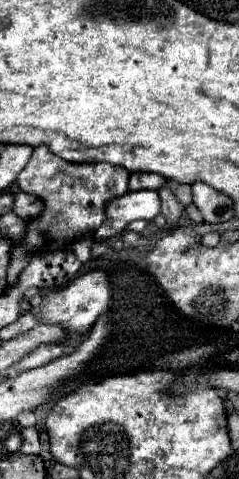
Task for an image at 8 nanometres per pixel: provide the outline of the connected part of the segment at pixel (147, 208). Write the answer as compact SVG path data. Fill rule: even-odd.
M154 190L128 192L114 198L106 206L106 220L96 230L96 240L108 240L124 232L124 228L134 220L154 220L160 214L160 198Z

